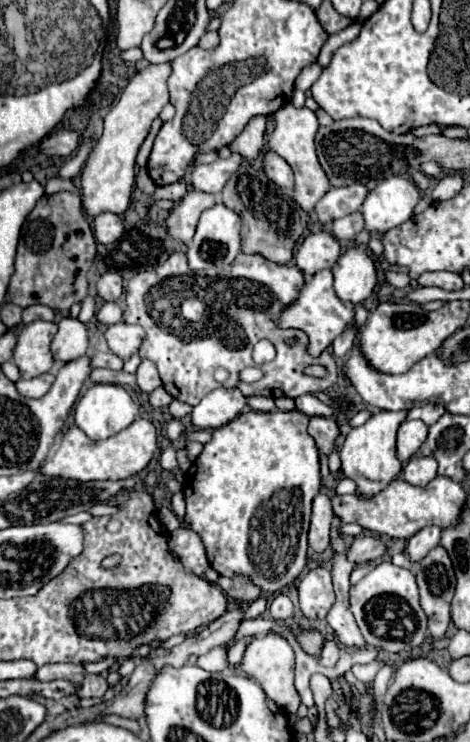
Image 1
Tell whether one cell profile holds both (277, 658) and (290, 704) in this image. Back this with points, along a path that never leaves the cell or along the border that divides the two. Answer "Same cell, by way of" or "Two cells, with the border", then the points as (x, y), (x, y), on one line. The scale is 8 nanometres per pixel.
Same cell, by way of (287, 681)

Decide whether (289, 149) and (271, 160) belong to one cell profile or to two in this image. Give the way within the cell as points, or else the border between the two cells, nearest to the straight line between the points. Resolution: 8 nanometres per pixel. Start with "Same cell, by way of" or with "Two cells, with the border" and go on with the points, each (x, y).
Two cells, with the border (267, 148), (283, 157), (288, 162), (288, 165), (292, 167), (293, 174), (295, 175), (295, 187), (292, 193)

